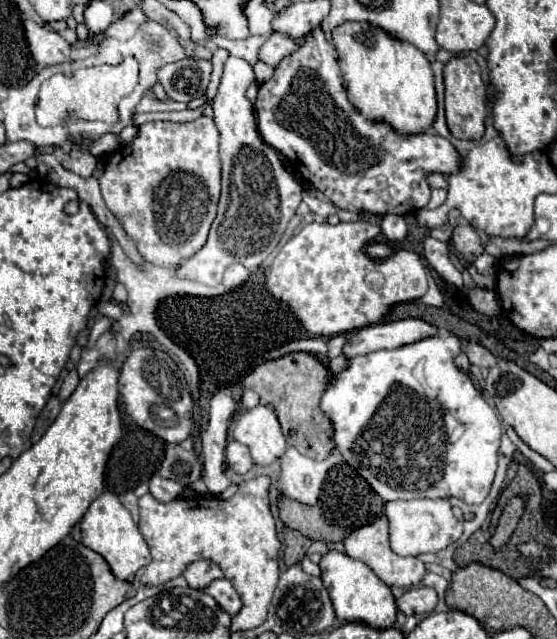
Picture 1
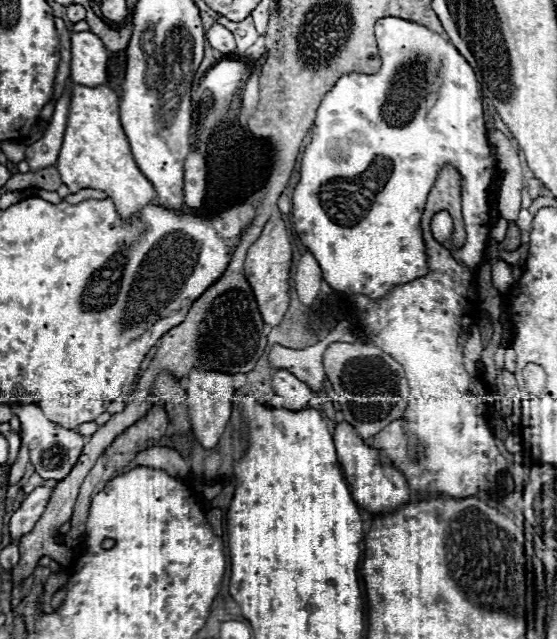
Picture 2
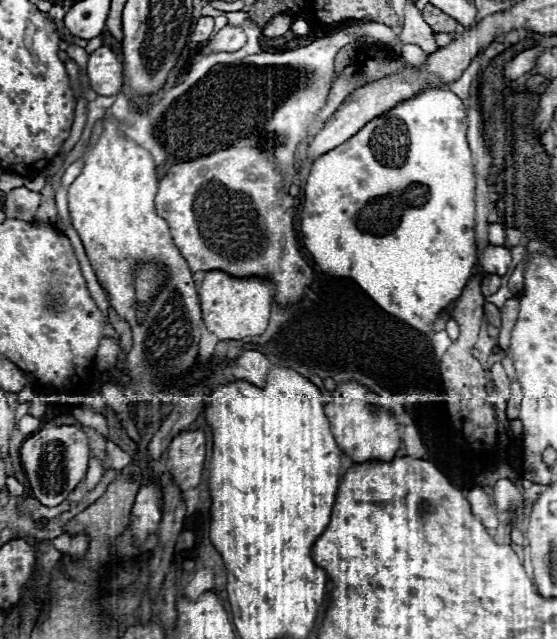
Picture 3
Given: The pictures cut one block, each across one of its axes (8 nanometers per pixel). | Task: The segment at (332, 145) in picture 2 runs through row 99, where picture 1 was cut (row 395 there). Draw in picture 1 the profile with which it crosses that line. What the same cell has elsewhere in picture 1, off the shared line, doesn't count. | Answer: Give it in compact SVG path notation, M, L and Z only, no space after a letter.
M432 336L396 350L376 350L356 356L350 360L348 368L344 368L332 380L320 400L322 412L330 416L336 428L336 448L386 502L446 498L452 506L470 511L466 506L480 506L488 500L490 488L497 476L501 439L506 433L496 412L474 388L470 376L456 368L454 356L458 352L460 340L456 336Z

